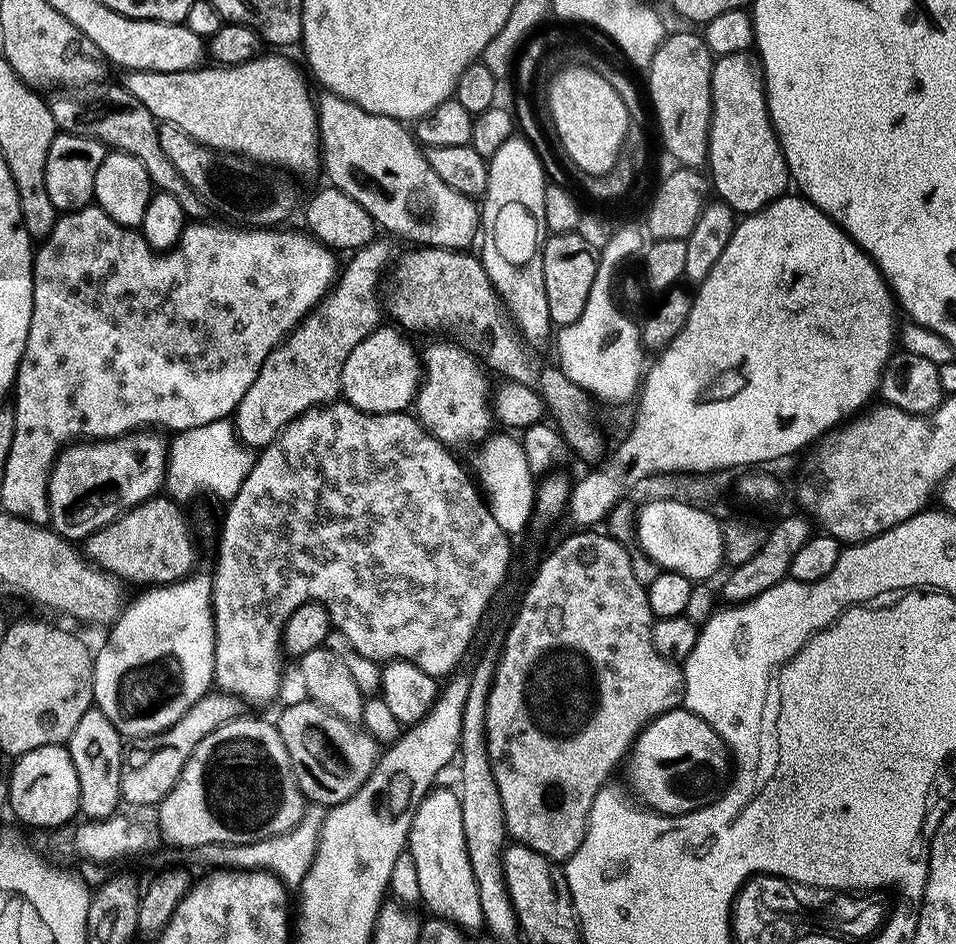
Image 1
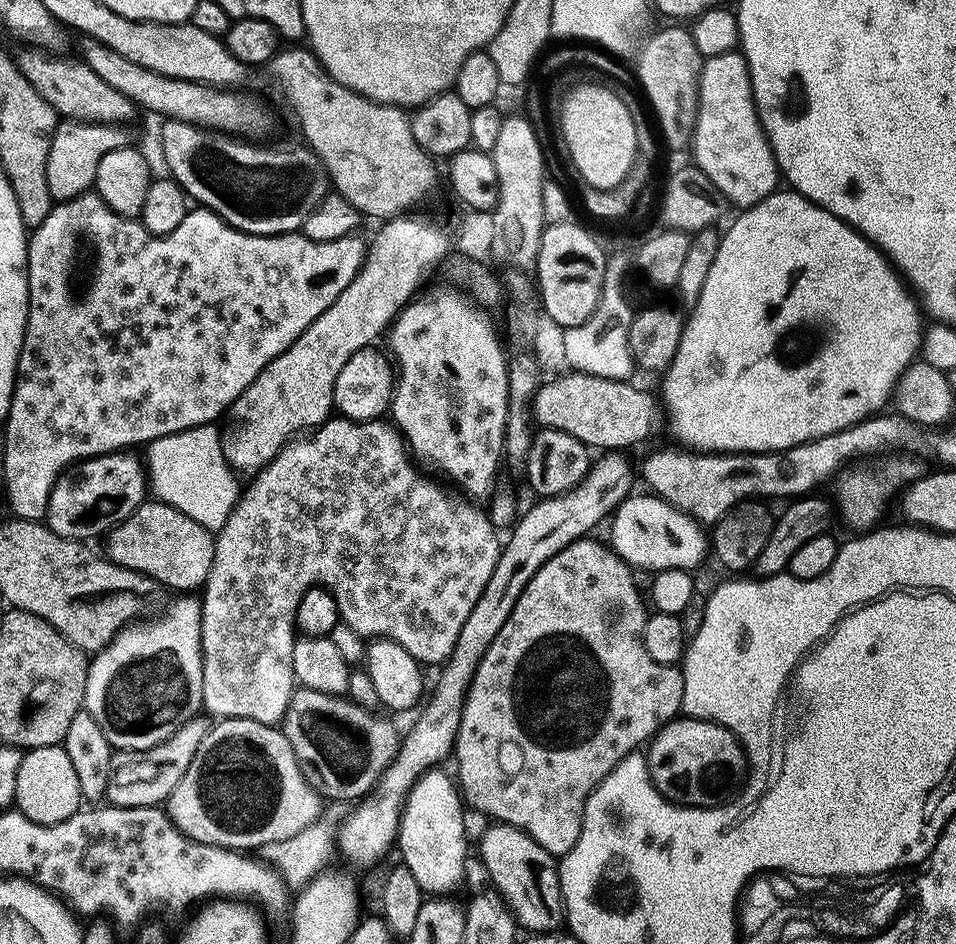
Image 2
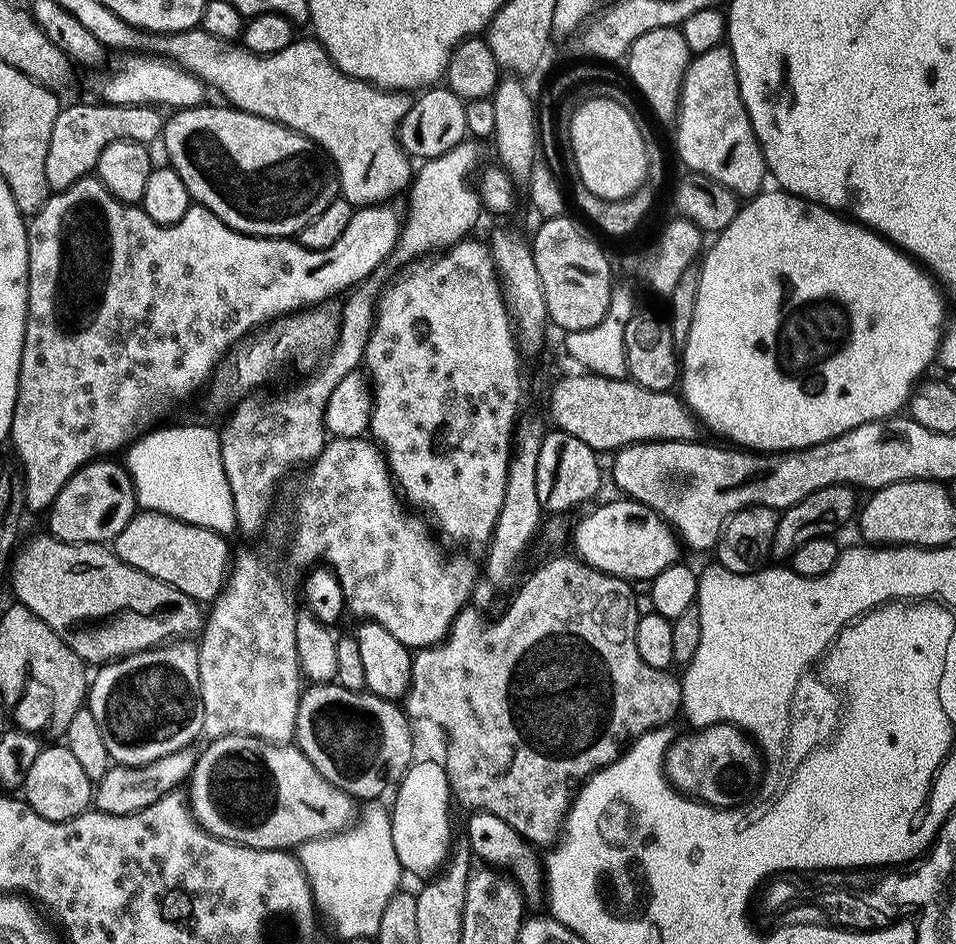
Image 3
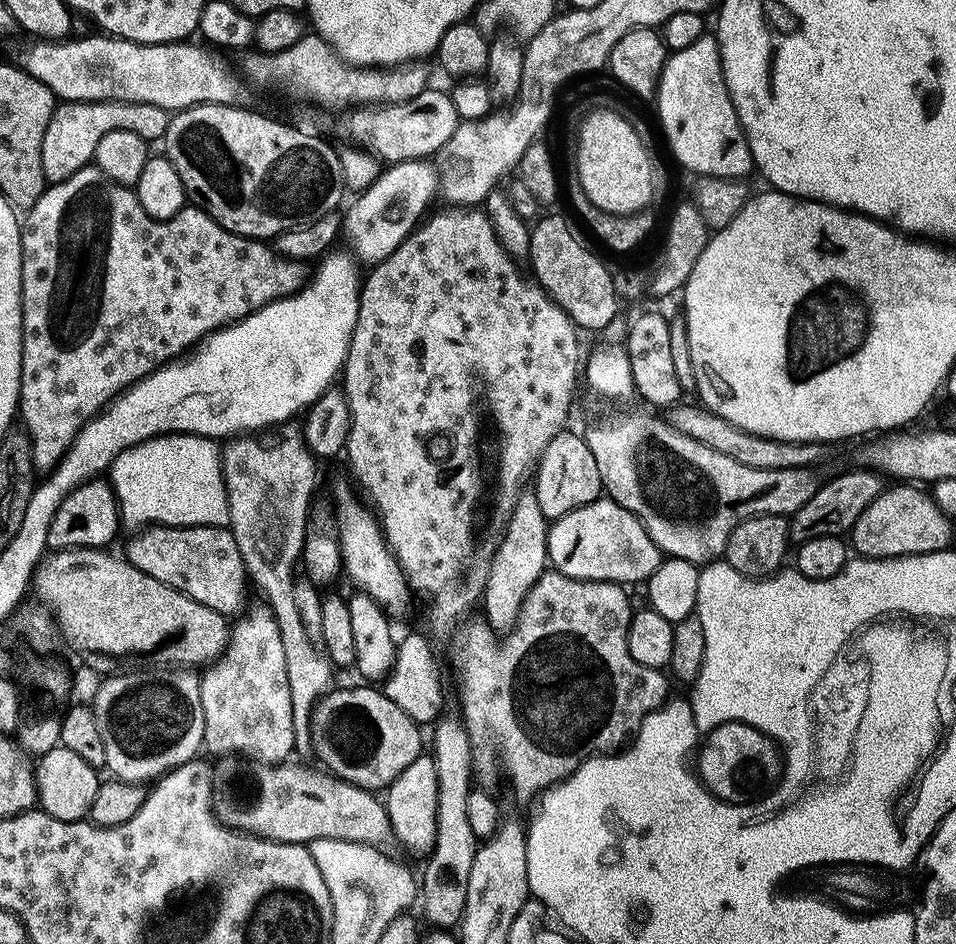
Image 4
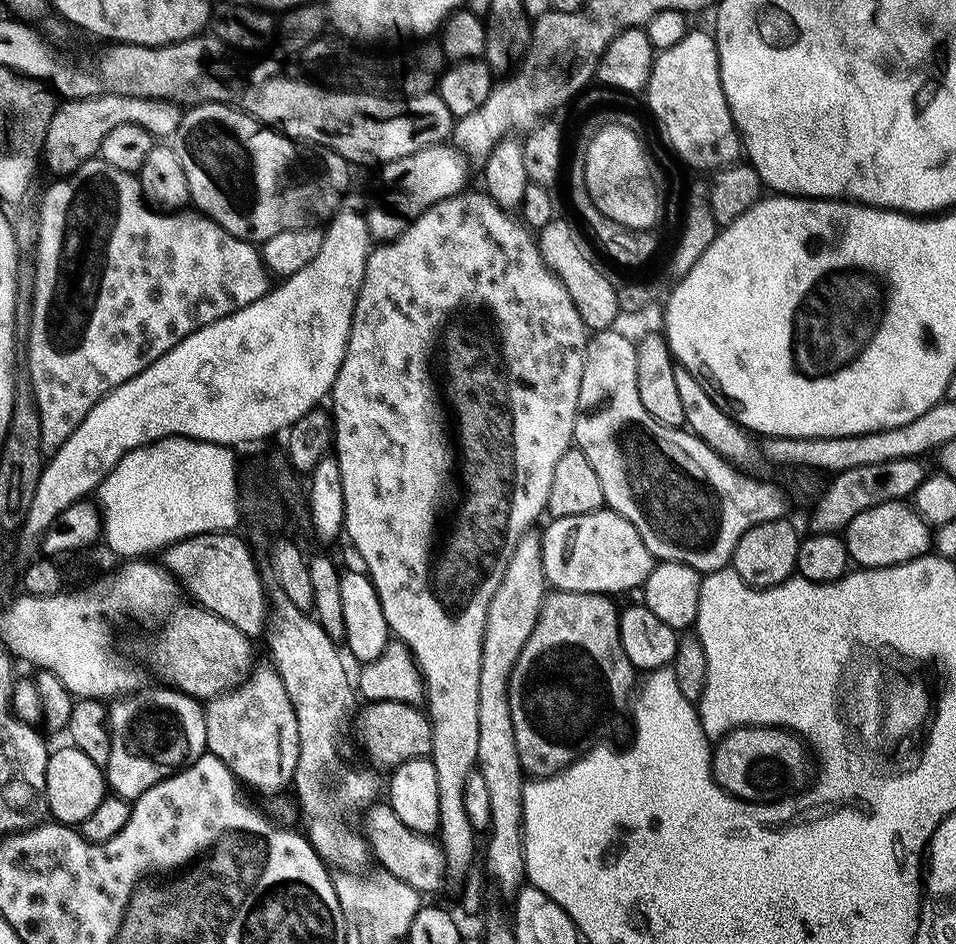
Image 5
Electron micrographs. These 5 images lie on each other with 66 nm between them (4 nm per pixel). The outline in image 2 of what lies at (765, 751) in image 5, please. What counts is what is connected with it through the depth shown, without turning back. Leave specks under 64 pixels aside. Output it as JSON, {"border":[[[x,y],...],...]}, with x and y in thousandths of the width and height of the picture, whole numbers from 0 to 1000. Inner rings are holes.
{"border":[[[719,756],[702,763],[691,775],[682,781],[676,792],[678,822],[696,847],[704,852],[714,852],[717,856],[752,856],[754,852],[765,849],[770,834],[782,822],[785,810],[778,791],[764,773],[745,763],[730,763]]]}

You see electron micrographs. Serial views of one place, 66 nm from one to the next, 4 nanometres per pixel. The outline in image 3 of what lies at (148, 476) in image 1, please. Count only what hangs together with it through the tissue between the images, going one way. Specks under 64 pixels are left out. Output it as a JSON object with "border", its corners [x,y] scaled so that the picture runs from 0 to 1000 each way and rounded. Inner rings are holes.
{"border":[[[101,485],[78,500],[65,515],[61,528],[56,528],[53,538],[48,542],[49,563],[65,574],[78,576],[112,577],[120,573],[122,566],[142,546],[142,520],[134,497],[129,490],[120,492],[117,485]]]}

